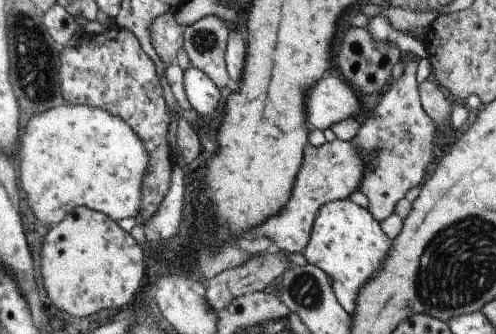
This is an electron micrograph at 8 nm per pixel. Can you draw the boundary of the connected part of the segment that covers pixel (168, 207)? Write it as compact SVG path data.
M173 159L172 165L170 187L164 196L164 201L150 219L141 223L149 241L173 238L181 223L185 189L184 172L177 159Z

